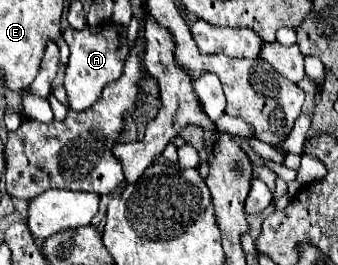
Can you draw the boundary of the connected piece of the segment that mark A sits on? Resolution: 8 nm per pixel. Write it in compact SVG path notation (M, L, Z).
M106 22L98 26L86 26L82 30L68 28L62 32L62 36L70 48L70 58L68 58L66 74L64 74L64 90L68 96L68 108L82 112L100 100L100 94L106 84L118 80L122 75L128 56L126 28L114 22Z

